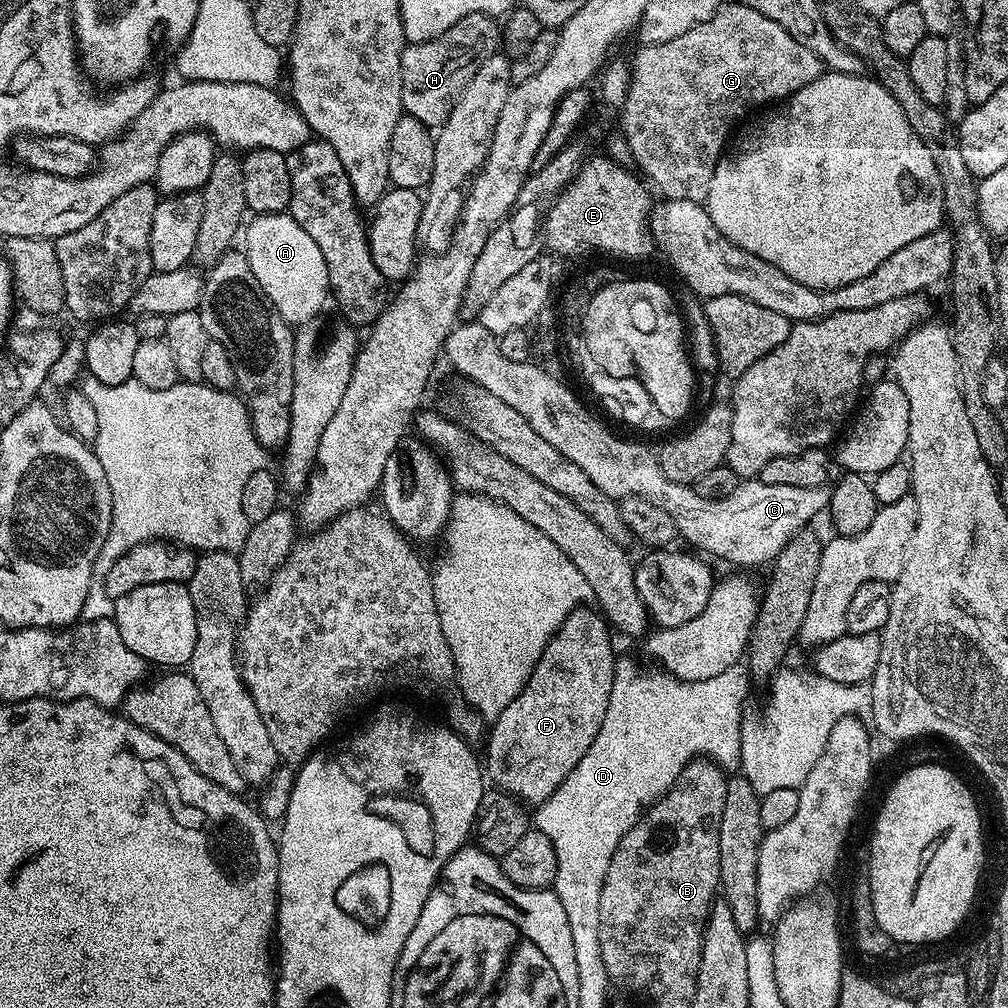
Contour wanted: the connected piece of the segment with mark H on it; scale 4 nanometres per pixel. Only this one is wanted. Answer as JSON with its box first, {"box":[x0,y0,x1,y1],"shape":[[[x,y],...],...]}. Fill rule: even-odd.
{"box":[400,12,501,130],"shape":[[[475,12],[454,22],[454,26],[438,34],[438,38],[408,44],[400,59],[405,113],[418,118],[418,122],[422,122],[430,130],[439,129],[456,105],[456,99],[466,90],[470,78],[474,78],[478,66],[497,51],[496,44],[501,36],[501,25],[493,17]]]}

